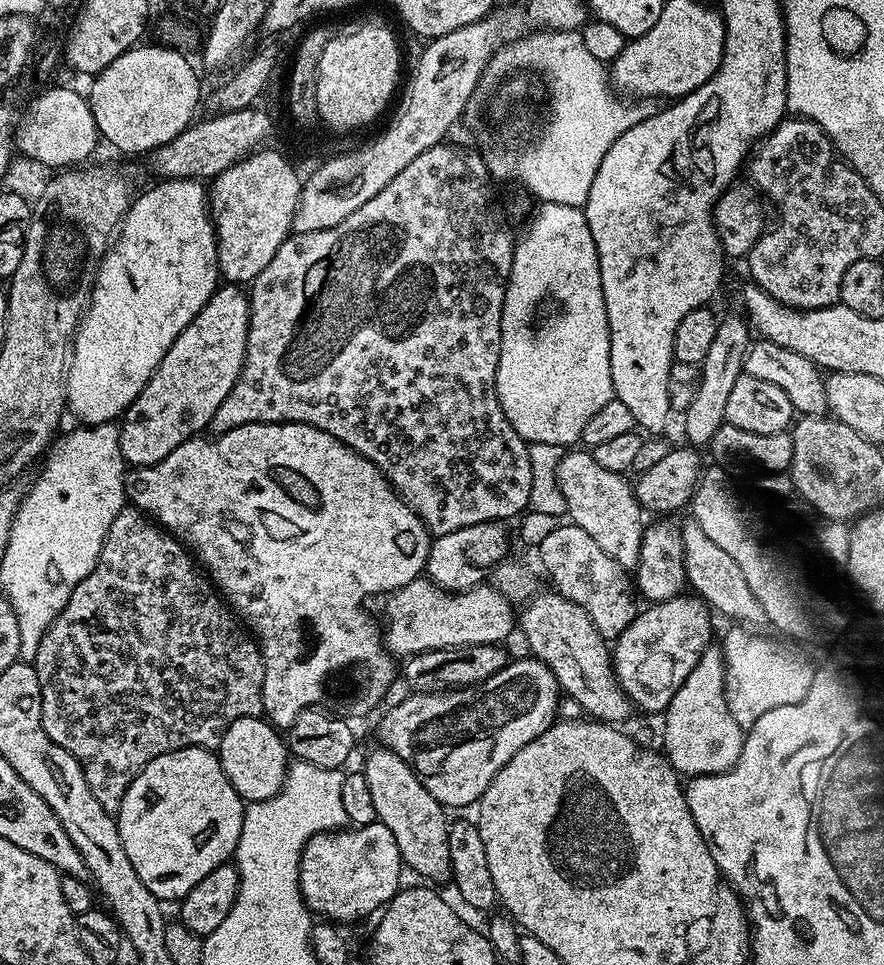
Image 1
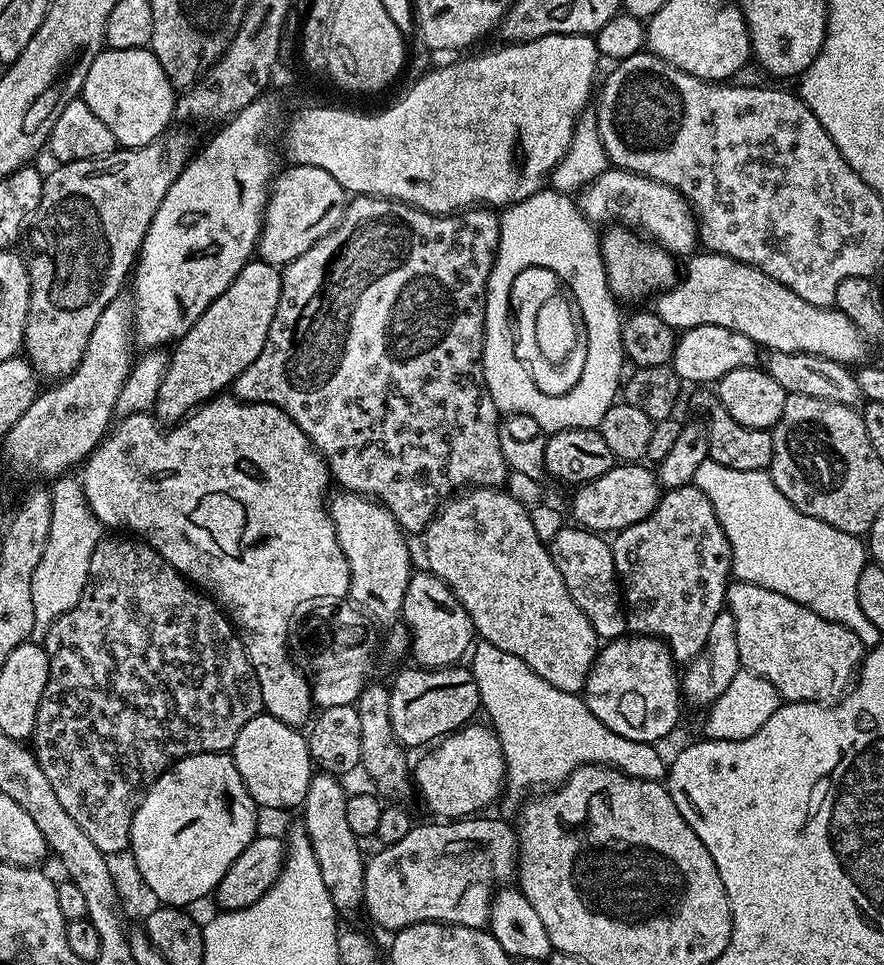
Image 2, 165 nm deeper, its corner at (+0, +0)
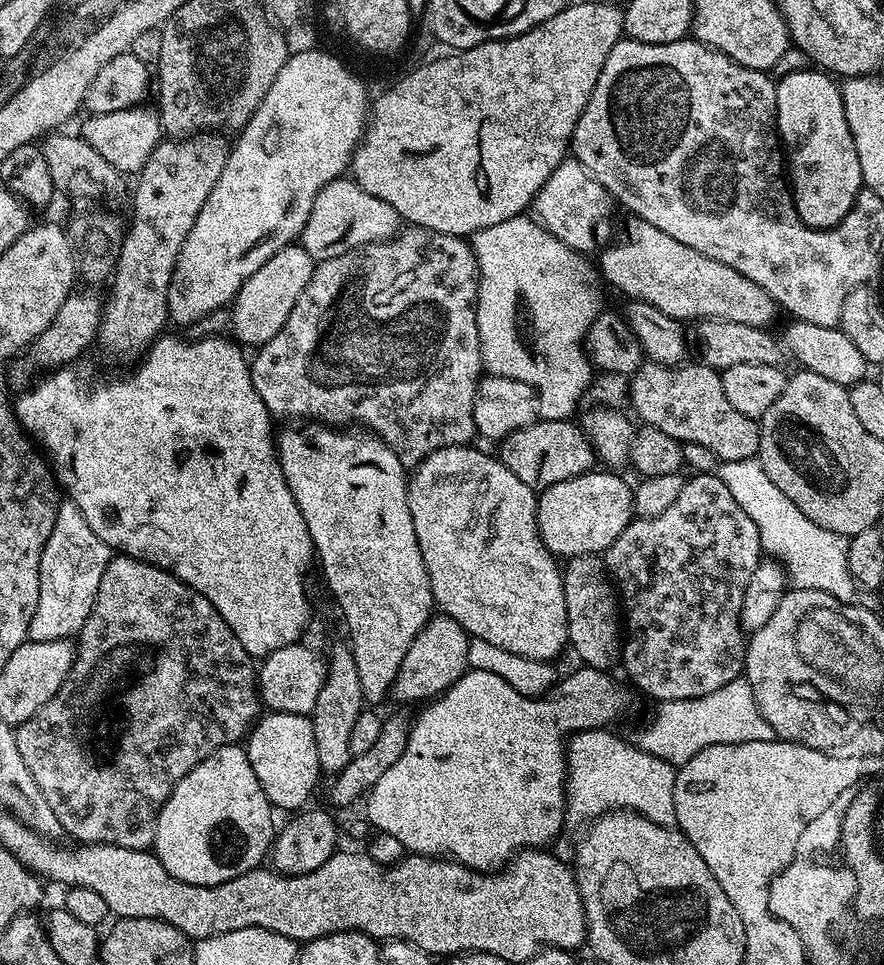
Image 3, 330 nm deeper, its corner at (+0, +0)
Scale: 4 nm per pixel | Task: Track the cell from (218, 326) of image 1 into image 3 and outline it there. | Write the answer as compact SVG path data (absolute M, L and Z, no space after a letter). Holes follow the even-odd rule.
M298 242L288 244L278 250L274 258L262 262L262 266L258 266L258 270L254 270L250 278L246 278L230 305L234 332L236 328L235 339L244 346L259 346L270 342L270 338L274 338L274 334L278 334L278 330L286 326L286 318L290 318L290 310L294 310L294 302L298 302L316 266L317 261L310 254L306 254L306 250Z

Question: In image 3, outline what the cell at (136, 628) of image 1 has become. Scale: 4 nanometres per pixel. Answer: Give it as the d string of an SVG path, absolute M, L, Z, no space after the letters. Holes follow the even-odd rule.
M123 554L113 555L112 561L106 566L106 574L102 574L102 582L98 584L96 601L74 647L76 660L72 664L70 674L62 682L58 694L50 698L50 702L46 702L46 706L42 706L42 710L38 710L34 718L15 725L18 754L22 754L26 770L34 774L38 790L42 790L46 802L50 802L50 810L54 810L58 822L62 822L65 833L69 837L72 835L76 842L126 846L130 850L151 849L156 819L166 798L170 798L174 786L187 772L194 770L198 762L214 754L214 750L227 744L240 744L261 715L262 701L258 691L258 668L254 657L244 649L242 642L238 642L238 638L234 638L234 630L226 626L222 614L218 614L218 610L214 610L214 606L202 594L198 594L189 584L184 584L165 568L157 568L147 560Z

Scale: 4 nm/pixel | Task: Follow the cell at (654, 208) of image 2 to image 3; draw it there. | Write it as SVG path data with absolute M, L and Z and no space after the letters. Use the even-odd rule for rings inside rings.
M565 158L558 170L550 174L538 190L535 200L532 201L531 211L535 219L544 225L544 229L558 242L570 246L575 252L588 254L592 248L592 232L598 239L607 241L608 236L608 215L612 212L613 197L608 189L591 176L575 158Z

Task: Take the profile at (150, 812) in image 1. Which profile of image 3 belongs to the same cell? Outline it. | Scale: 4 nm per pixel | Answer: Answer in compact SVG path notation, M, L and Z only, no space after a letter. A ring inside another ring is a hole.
M227 744L198 762L198 766L194 766L194 770L187 772L174 786L156 819L152 848L162 866L166 866L174 878L194 886L218 886L265 863L274 839L272 815L274 809L250 766L247 751L240 744Z

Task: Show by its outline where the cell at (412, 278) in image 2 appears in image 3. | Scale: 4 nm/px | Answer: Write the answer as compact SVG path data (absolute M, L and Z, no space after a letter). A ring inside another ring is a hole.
M408 226L397 232L390 240L375 240L372 244L363 244L357 248L346 250L346 254L338 254L329 260L321 260L317 263L310 282L302 290L298 302L294 302L294 310L290 310L290 318L286 318L286 326L282 326L282 330L278 330L278 334L274 334L274 338L270 338L270 342L261 344L255 349L256 357L253 355L250 360L250 371L252 381L254 382L254 390L258 390L258 398L262 398L262 402L266 406L268 413L276 418L279 418L279 416L301 416L301 421L323 422L328 426L363 426L367 431L376 433L381 440L385 440L388 443L388 447L394 450L394 454L405 466L421 464L427 456L434 454L440 448L449 448L455 444L471 445L473 443L472 436L475 437L477 435L476 427L474 426L474 398L476 397L476 391L478 390L482 373L484 372L482 350L480 349L480 339L478 338L478 318L476 317L476 299L478 298L479 289L480 268L476 265L476 255L474 254L471 243L465 237L442 234L429 228Z

